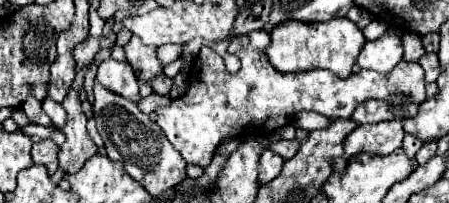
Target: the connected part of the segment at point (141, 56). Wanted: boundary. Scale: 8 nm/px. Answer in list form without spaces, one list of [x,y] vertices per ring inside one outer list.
[[[135,35],[124,45],[126,61],[138,71],[140,81],[148,85],[152,85],[154,77],[158,77],[164,71],[164,65],[158,61],[156,51],[156,47],[144,45]]]

